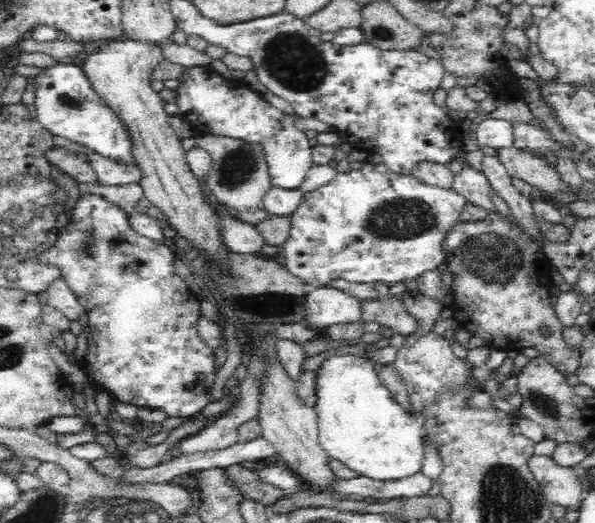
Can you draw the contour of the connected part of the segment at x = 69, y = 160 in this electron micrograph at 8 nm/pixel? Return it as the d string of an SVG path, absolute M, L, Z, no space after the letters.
M55 147L46 151L46 160L79 183L97 183L97 174L83 156Z

